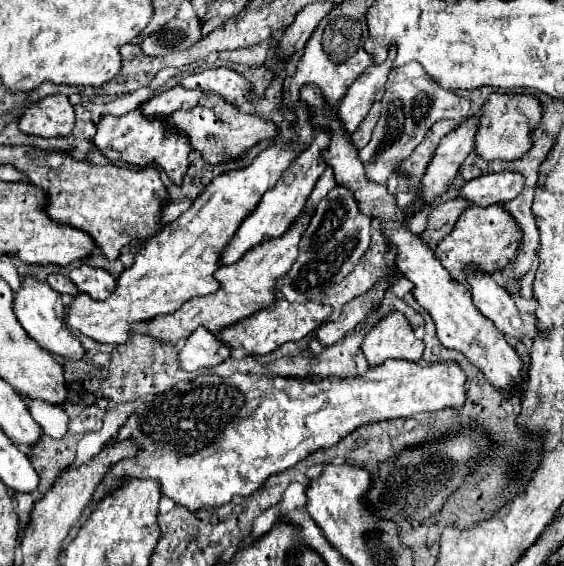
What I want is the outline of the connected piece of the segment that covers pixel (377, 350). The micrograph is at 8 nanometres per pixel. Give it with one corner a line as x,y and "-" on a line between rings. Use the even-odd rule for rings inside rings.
388,314
364,338
362,352
370,366
380,366
388,358
418,362
424,342
418,340
402,314

